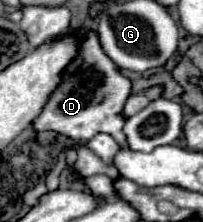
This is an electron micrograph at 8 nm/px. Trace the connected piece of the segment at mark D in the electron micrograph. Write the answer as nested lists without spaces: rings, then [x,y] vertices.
[[[78,26],[68,28],[66,34],[82,36],[78,44],[78,54],[62,72],[58,88],[54,90],[54,94],[50,94],[46,106],[42,108],[42,114],[32,122],[32,130],[34,132],[54,130],[74,142],[88,142],[90,138],[96,136],[96,132],[104,132],[110,134],[120,144],[120,148],[128,148],[126,136],[122,134],[122,126],[126,122],[122,110],[128,96],[132,94],[132,82],[126,76],[122,76],[118,66],[114,66],[114,62],[104,54],[94,30]]]

